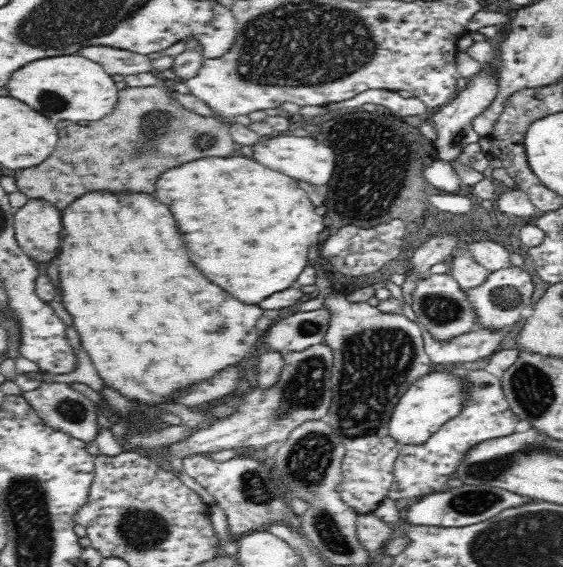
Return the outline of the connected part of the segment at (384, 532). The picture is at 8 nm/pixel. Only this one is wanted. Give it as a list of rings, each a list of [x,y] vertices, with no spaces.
[[[375,514],[357,516],[357,534],[361,543],[370,551],[382,549],[391,540],[395,531],[394,525],[379,519]]]

